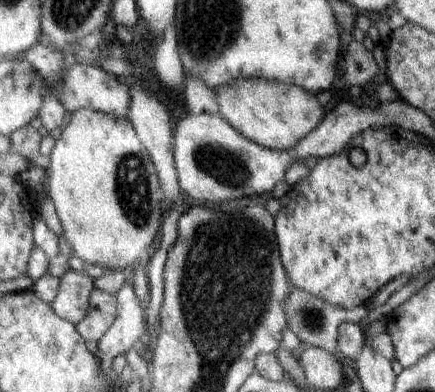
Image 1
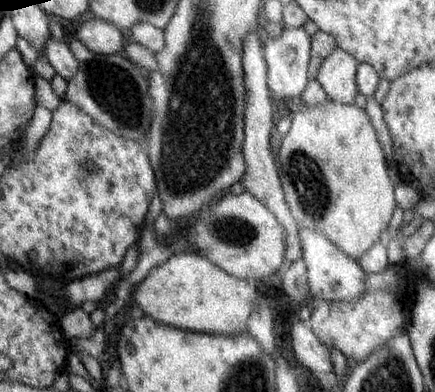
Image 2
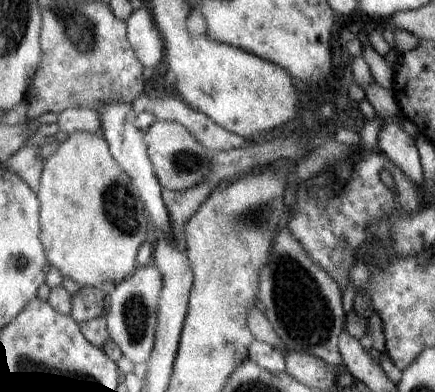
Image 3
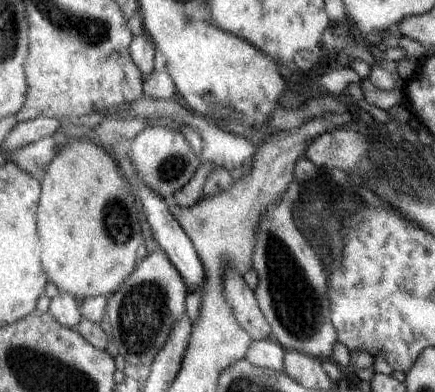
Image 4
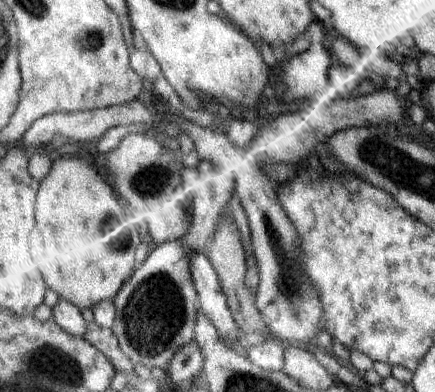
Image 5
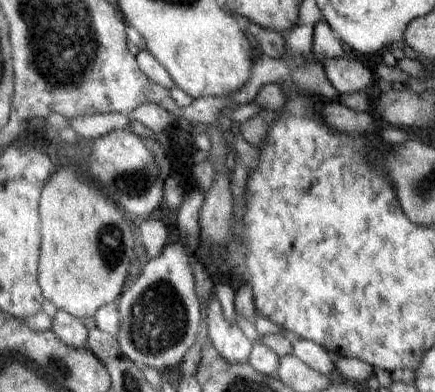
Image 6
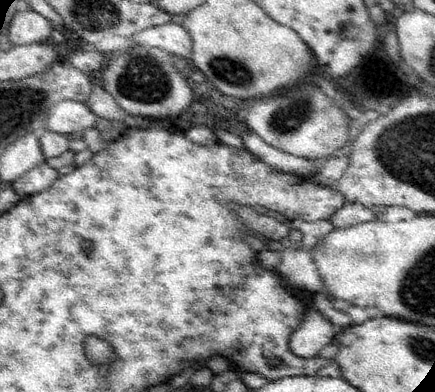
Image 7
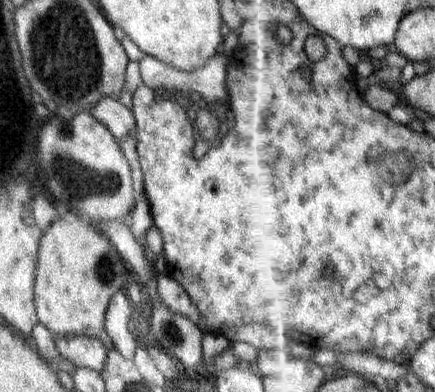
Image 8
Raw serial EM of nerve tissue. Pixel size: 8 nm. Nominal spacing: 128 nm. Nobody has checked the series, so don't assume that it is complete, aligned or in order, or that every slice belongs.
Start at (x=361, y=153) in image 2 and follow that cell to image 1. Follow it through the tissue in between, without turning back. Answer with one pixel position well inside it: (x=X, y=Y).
(x=104, y=184)

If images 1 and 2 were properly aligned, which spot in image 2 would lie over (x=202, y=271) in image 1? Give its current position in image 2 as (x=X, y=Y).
(x=223, y=120)

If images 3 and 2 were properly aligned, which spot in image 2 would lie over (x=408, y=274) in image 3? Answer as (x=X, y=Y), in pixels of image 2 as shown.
(x=19, y=143)

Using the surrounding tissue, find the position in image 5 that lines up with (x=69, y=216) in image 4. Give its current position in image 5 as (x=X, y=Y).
(x=66, y=218)

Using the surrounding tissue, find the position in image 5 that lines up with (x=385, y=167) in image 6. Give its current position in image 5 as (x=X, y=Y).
(x=388, y=165)

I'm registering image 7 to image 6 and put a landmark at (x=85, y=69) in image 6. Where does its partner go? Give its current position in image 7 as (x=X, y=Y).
(x=397, y=160)

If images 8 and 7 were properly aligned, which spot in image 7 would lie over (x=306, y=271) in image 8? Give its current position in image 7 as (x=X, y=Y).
(x=103, y=224)

